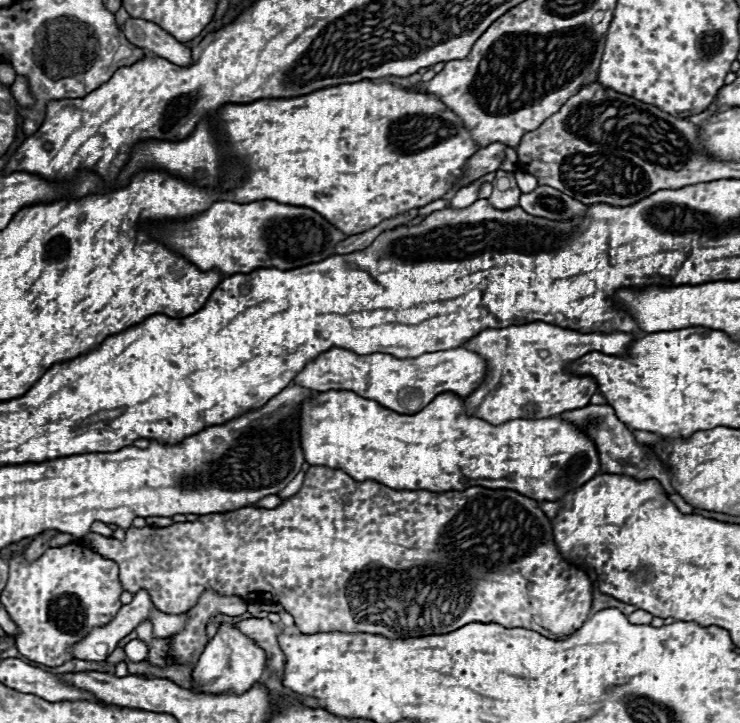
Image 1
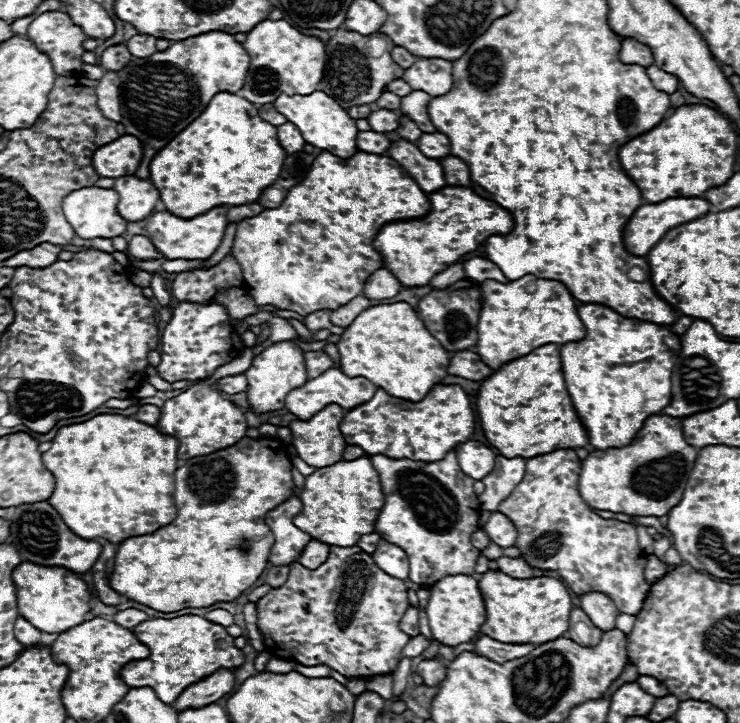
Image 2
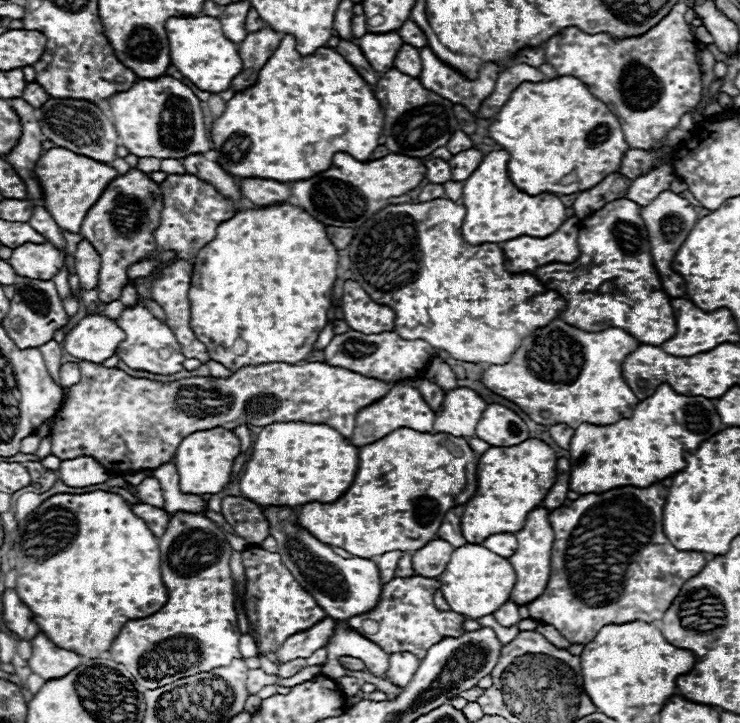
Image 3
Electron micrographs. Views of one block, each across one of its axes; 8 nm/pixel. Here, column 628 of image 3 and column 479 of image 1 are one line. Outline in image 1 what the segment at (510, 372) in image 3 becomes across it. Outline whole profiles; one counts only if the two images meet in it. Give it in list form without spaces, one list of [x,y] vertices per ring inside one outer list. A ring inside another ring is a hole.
[[[546,322],[484,330],[464,344],[464,348],[480,352],[488,360],[488,380],[472,396],[464,398],[468,414],[476,414],[490,424],[504,424],[516,418],[548,418],[566,410],[584,408],[598,392],[598,386],[592,378],[570,374],[566,366],[590,352],[626,356],[634,342],[636,336],[628,332],[580,334]]]

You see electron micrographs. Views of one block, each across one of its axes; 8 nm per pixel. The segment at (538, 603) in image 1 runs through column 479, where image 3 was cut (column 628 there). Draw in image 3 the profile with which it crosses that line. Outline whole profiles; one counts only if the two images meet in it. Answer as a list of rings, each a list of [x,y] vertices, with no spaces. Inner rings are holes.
[[[652,484],[646,488],[622,486],[602,494],[582,494],[570,506],[560,506],[550,512],[550,526],[554,530],[552,574],[542,596],[528,604],[530,618],[540,624],[554,626],[570,644],[588,644],[596,632],[606,624],[626,624],[634,620],[656,622],[662,620],[666,608],[678,596],[682,584],[696,576],[708,562],[704,552],[676,550],[662,530],[662,510],[668,488]]]

